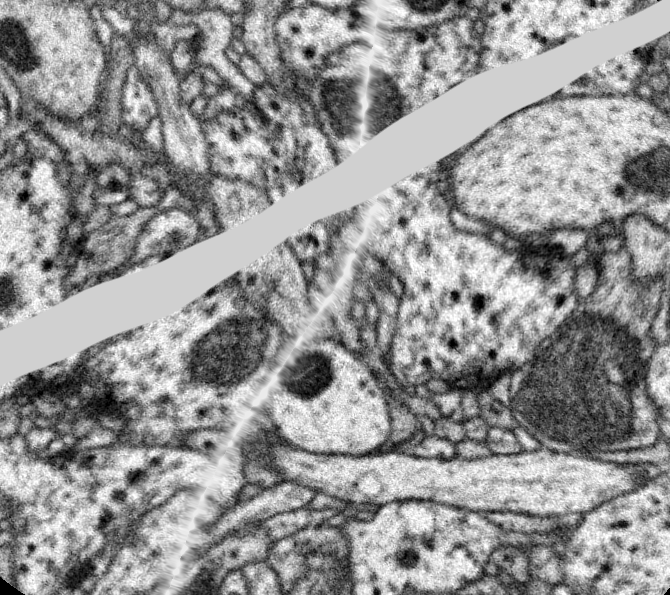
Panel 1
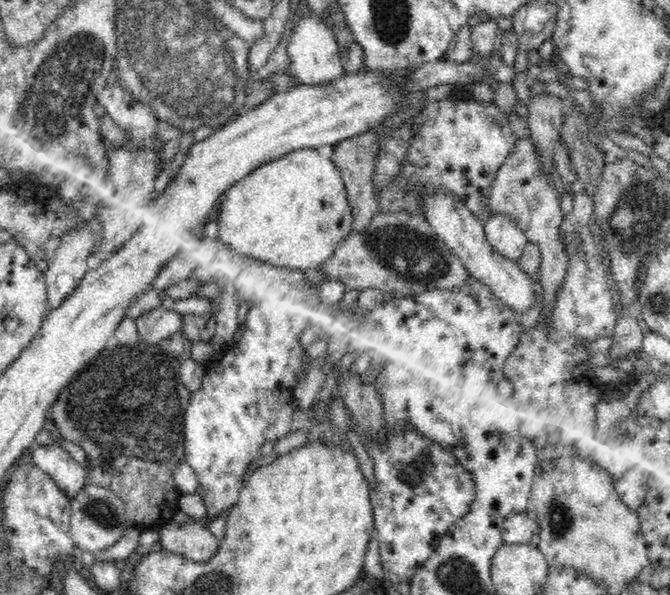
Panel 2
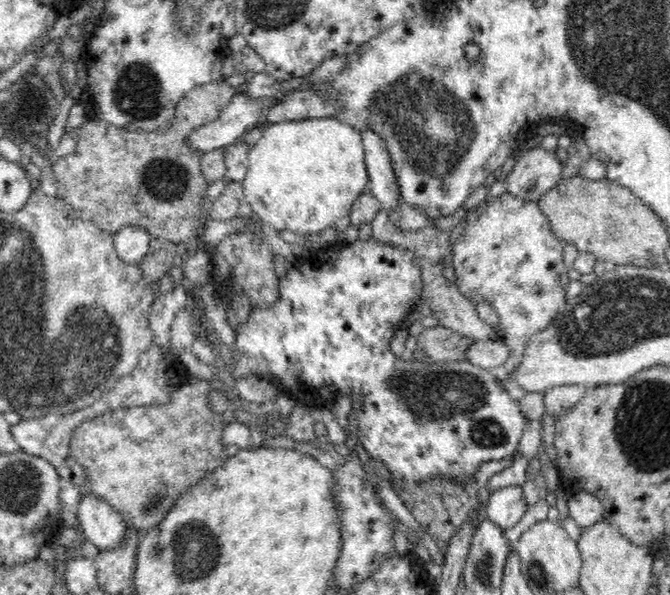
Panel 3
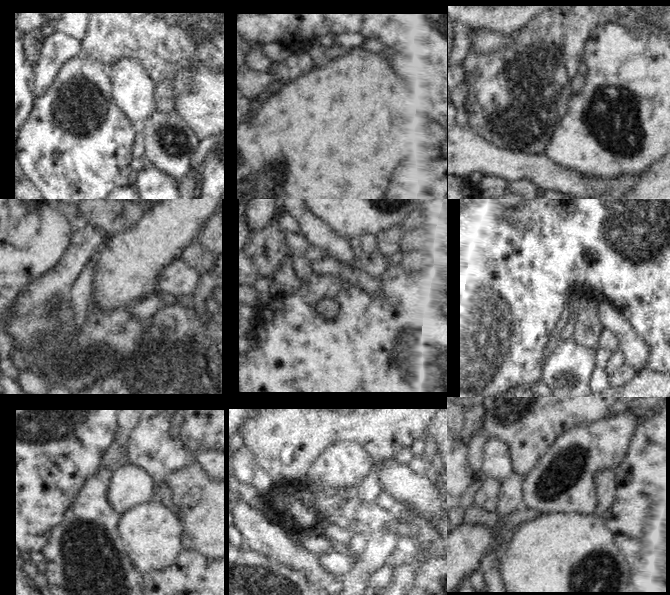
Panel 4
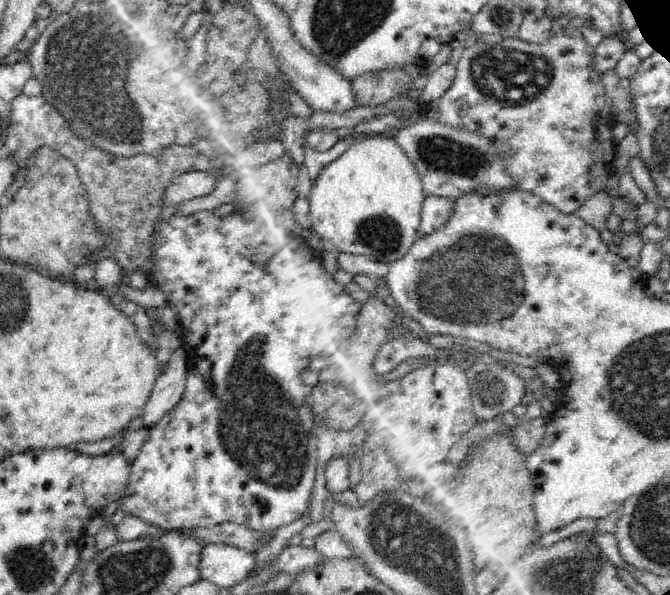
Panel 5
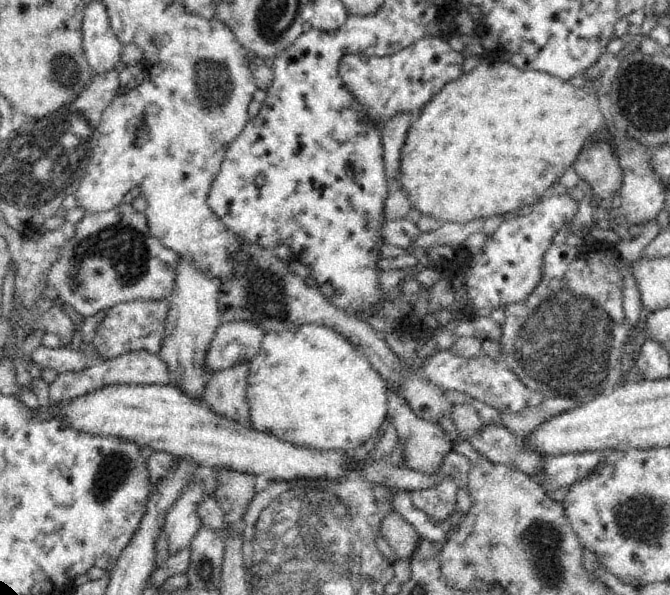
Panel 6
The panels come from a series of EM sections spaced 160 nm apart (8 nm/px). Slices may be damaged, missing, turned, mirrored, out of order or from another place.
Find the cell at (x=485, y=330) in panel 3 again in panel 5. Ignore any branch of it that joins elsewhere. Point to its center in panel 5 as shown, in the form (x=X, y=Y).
(x=374, y=317)

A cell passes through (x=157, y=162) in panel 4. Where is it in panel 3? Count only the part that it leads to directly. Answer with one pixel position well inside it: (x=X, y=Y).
(x=116, y=569)

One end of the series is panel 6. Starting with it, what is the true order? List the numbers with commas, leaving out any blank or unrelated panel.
6, 2, 1, 4, 5, 3

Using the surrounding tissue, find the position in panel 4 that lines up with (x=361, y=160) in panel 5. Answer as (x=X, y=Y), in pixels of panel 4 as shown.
(x=515, y=561)

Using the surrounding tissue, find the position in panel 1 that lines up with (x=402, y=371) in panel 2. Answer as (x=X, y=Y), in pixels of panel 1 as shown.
(x=347, y=226)

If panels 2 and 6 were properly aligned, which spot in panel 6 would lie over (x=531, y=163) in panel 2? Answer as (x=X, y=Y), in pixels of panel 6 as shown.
(x=93, y=275)

